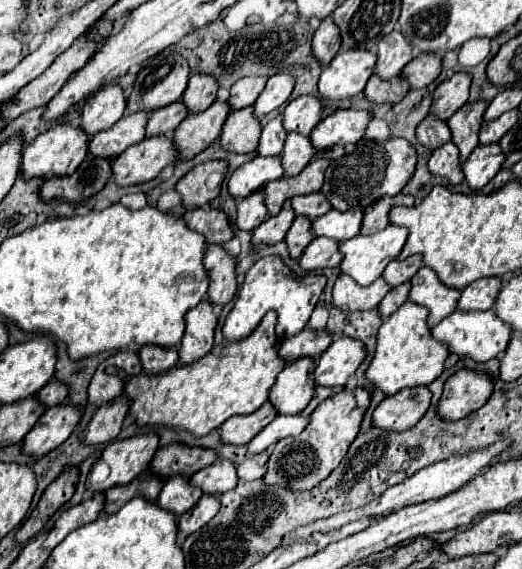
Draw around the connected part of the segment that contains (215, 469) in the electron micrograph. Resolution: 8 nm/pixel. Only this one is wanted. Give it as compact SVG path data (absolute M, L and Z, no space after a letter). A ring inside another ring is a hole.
M217 459L213 465L197 471L193 477L191 477L191 483L195 483L197 487L203 487L205 493L211 493L211 495L221 495L229 489L233 489L237 485L239 477L237 477L237 465L229 459L221 461Z

